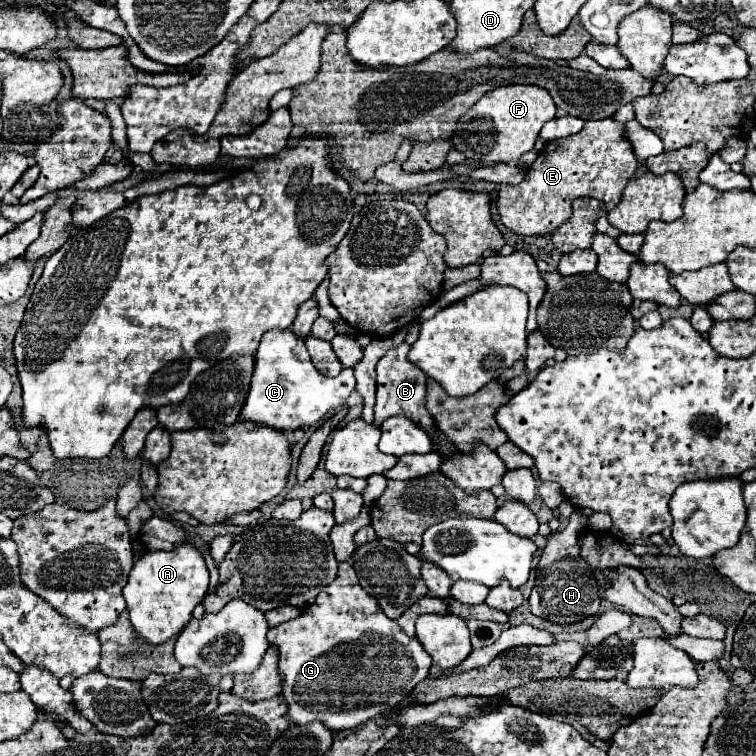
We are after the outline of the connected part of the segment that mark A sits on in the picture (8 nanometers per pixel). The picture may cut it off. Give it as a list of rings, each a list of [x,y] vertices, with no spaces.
[[[184,542],[174,550],[146,552],[132,568],[124,586],[124,600],[134,630],[152,646],[178,634],[192,618],[192,610],[204,600],[208,590],[208,568],[198,548]]]

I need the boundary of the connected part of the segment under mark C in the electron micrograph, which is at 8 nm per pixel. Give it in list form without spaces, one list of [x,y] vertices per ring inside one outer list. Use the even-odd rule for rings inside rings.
[[[270,330],[262,336],[256,352],[256,368],[250,384],[248,400],[242,408],[242,420],[272,426],[280,432],[298,430],[302,424],[314,424],[330,418],[336,408],[344,406],[356,386],[352,370],[340,372],[336,378],[322,376],[304,346],[304,338],[292,330]]]

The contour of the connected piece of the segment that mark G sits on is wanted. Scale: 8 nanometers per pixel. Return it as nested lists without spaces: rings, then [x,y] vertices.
[[[342,562],[340,568],[338,568],[338,576],[332,584],[328,584],[314,600],[312,606],[304,608],[302,614],[296,618],[296,620],[290,620],[290,622],[284,622],[282,626],[276,626],[276,628],[270,628],[268,632],[268,642],[272,646],[278,646],[278,652],[280,652],[280,664],[278,664],[278,670],[280,670],[280,676],[282,676],[282,684],[284,684],[284,690],[282,690],[282,696],[286,698],[288,702],[288,718],[292,718],[296,724],[306,724],[306,722],[312,722],[312,720],[320,720],[324,722],[330,730],[346,730],[346,728],[354,728],[354,726],[360,726],[362,722],[382,714],[382,710],[390,710],[394,708],[398,702],[402,702],[402,698],[406,698],[418,682],[422,682],[426,676],[428,676],[428,670],[432,666],[432,658],[426,654],[426,650],[422,648],[422,644],[418,642],[418,638],[408,638],[404,634],[404,630],[398,626],[396,620],[390,620],[382,608],[378,606],[376,598],[366,594],[360,584],[358,584],[358,576],[354,574],[354,568],[348,564],[348,562]]]

